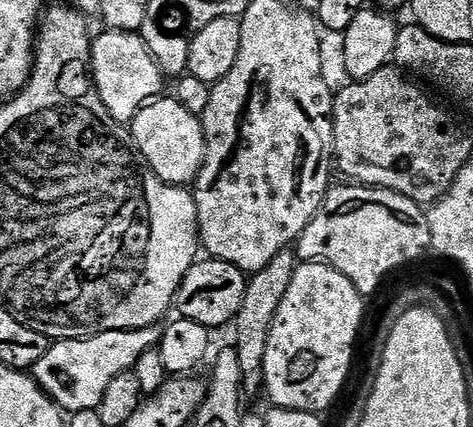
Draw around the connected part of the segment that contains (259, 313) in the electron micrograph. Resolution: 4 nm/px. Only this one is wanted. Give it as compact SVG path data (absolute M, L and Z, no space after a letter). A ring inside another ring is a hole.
M286 250L275 254L275 258L271 258L271 262L267 262L267 266L263 270L252 273L248 277L245 293L243 294L243 306L239 306L239 314L235 321L235 329L237 328L235 351L239 354L241 387L246 397L262 395L265 375L261 371L263 370L263 358L267 354L267 338L271 334L271 326L275 322L275 314L279 310L279 302L283 302L283 294L287 294L287 286L291 286L291 278L295 278L295 270L298 263L296 251Z

